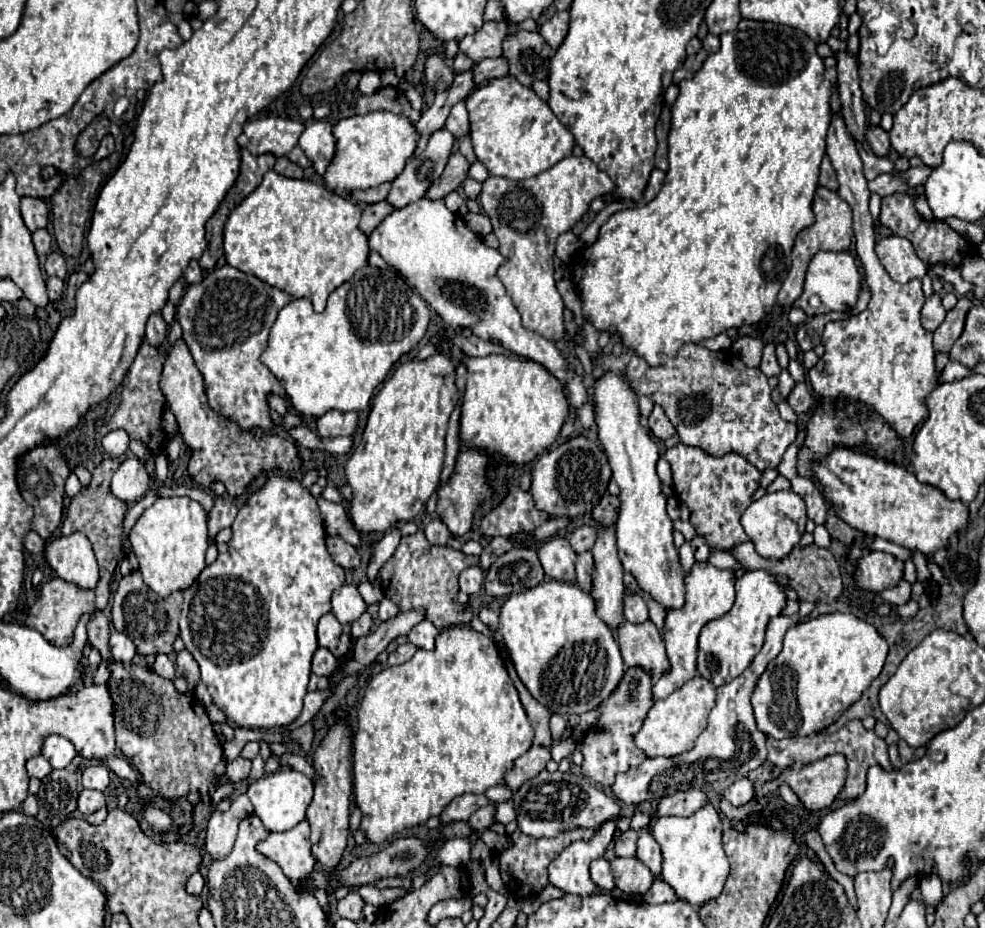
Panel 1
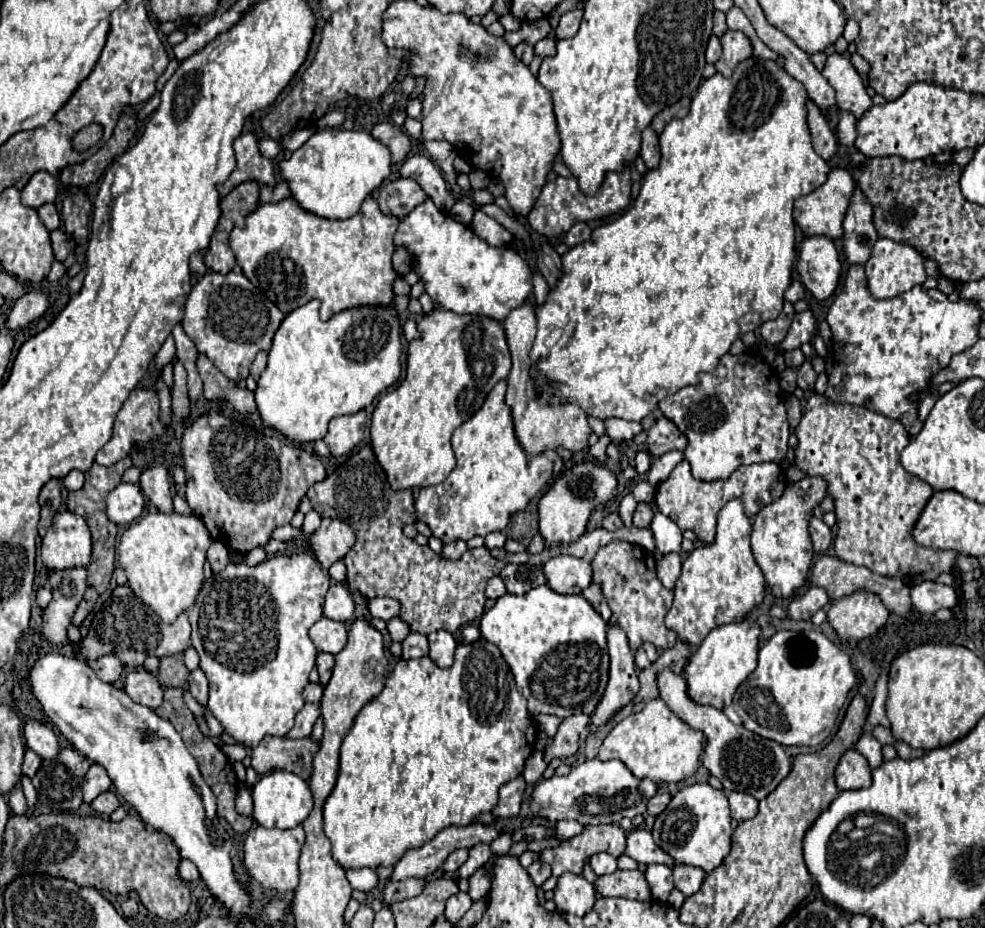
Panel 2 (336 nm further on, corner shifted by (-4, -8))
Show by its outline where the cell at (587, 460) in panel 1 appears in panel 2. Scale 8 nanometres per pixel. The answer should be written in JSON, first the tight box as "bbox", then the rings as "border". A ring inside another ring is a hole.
{"bbox":[539,461,617,547],"border":[[[583,461],[563,471],[563,475],[555,481],[555,485],[539,501],[539,531],[547,547],[575,543],[585,533],[591,511],[597,505],[609,501],[615,493],[617,493],[617,479],[601,463]]]}

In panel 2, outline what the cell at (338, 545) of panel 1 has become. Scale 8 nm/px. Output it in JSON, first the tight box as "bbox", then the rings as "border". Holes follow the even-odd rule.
{"bbox":[329,559,347,583],"border":[[[339,559],[339,561],[335,561],[335,563],[329,567],[329,577],[331,577],[333,581],[337,581],[337,583],[345,583],[347,569],[345,569],[345,565],[343,565],[343,561],[341,561],[341,559]]]}

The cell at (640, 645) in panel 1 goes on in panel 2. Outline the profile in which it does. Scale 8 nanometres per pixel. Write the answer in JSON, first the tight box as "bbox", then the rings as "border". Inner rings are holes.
{"bbox":[659,669,791,799],"border":[[[665,669],[659,675],[659,691],[661,699],[679,719],[683,719],[691,729],[701,731],[705,735],[703,765],[709,769],[711,775],[721,781],[725,791],[743,791],[753,795],[755,799],[763,799],[789,775],[791,761],[779,743],[751,733],[743,725],[731,723],[727,715],[715,707],[693,703],[687,695],[687,683],[681,675],[675,675],[673,671]]]}

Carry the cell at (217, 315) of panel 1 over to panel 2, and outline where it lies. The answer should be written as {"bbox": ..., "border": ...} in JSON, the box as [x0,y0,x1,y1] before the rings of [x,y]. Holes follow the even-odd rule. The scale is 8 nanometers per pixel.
{"bbox":[181,271,285,381],"border":[[[209,271],[189,293],[181,327],[187,333],[187,337],[197,345],[199,353],[205,353],[225,377],[233,381],[245,381],[249,375],[249,365],[253,363],[255,355],[259,351],[269,351],[273,335],[279,329],[283,319],[285,315],[277,309],[277,305],[271,303],[243,273],[231,271],[227,275],[221,275],[221,273]]]}

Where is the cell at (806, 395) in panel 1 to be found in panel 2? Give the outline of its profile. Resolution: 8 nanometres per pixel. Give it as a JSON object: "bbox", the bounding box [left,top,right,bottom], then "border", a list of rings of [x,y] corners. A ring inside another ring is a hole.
{"bbox":[797,361,817,391],"border":[[[805,361],[805,363],[799,367],[797,385],[799,385],[803,391],[811,391],[811,389],[813,389],[813,385],[815,385],[815,379],[817,379],[815,369],[811,367],[811,363],[809,363],[809,361]]]}

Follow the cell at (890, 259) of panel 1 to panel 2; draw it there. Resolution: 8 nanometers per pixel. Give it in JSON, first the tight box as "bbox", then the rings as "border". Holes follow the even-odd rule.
{"bbox":[865,239,927,299],"border":[[[877,239],[875,247],[873,247],[873,255],[865,263],[865,275],[867,275],[867,289],[875,299],[897,297],[897,295],[913,289],[915,285],[921,285],[927,279],[925,267],[923,267],[923,257],[909,245],[901,245],[891,239]]]}

